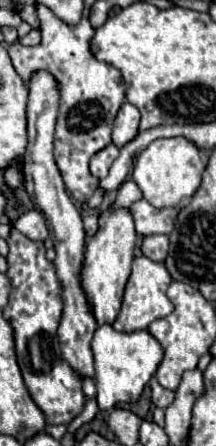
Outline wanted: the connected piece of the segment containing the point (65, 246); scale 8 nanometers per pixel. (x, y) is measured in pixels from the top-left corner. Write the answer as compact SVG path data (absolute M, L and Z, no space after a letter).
M37 70L29 80L29 104L27 104L27 130L29 130L29 146L25 152L25 190L37 212L43 214L47 228L51 232L51 240L55 244L55 270L61 284L61 300L63 314L59 322L59 342L63 358L81 374L93 376L93 354L91 354L91 338L97 330L97 320L93 316L93 308L81 286L81 266L83 266L83 248L85 248L85 230L81 222L79 210L73 206L71 198L65 192L65 184L61 180L59 168L53 160L53 132L59 108L59 86L51 72Z

